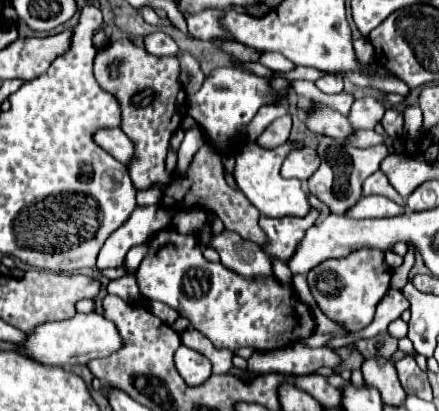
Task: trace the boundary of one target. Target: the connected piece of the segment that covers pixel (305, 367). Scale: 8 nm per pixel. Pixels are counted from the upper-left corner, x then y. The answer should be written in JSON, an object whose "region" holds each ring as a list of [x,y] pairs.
{"region":[[[291,344],[283,350],[273,350],[271,354],[253,352],[247,370],[255,374],[281,372],[281,374],[305,376],[323,366],[327,368],[339,366],[339,362],[341,362],[339,356],[331,348],[309,348],[303,344]]]}

